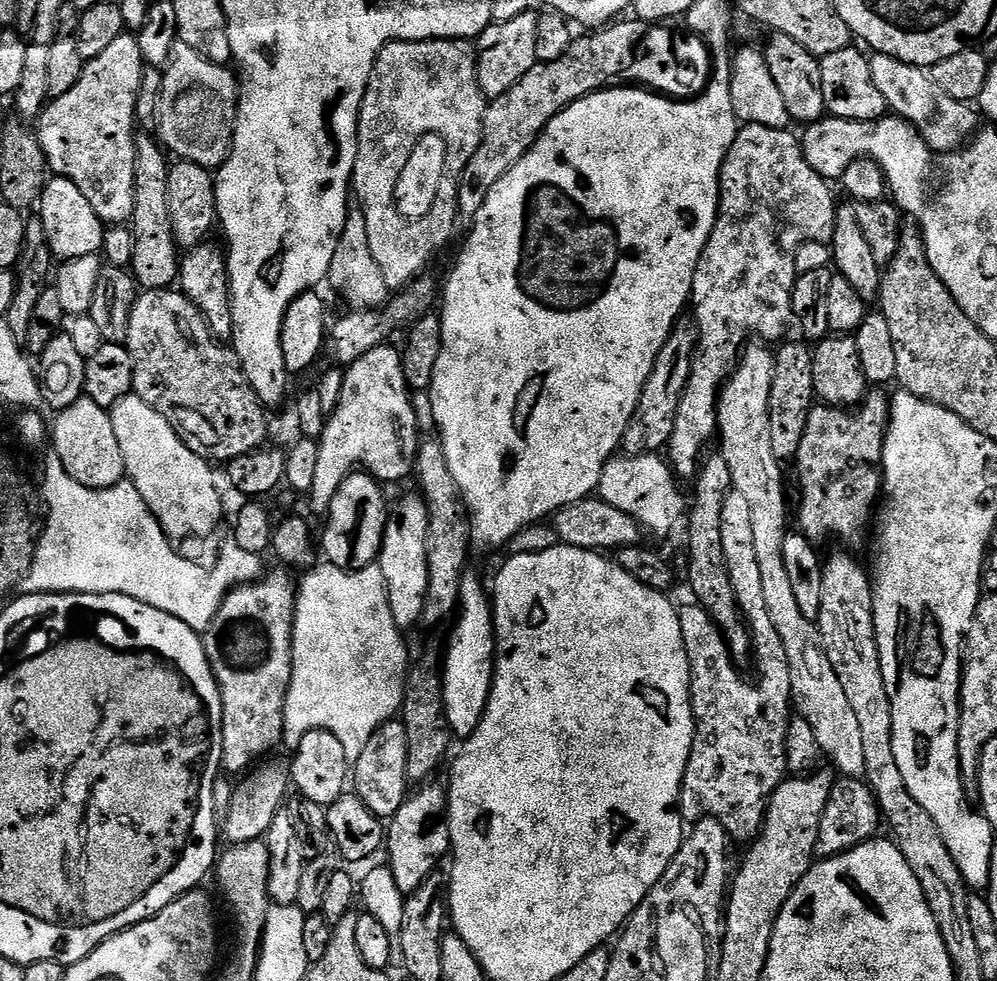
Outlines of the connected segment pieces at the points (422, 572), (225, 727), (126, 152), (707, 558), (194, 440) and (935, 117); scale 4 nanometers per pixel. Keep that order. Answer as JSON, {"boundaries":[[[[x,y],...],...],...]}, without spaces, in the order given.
{"boundaries":[[[[419,495],[408,496],[388,517],[384,528],[384,541],[380,547],[378,567],[386,578],[386,590],[390,598],[390,614],[400,629],[409,630],[421,623],[420,615],[426,606],[426,590],[430,582],[428,553],[430,551],[430,518],[428,505]]],[[[270,572],[251,584],[233,588],[202,636],[222,694],[220,763],[228,774],[247,773],[286,740],[284,703],[292,681],[292,627],[298,588],[286,573]]],[[[135,35],[119,36],[98,58],[87,61],[74,86],[66,94],[55,97],[38,117],[40,145],[48,159],[48,167],[57,176],[64,176],[82,194],[86,194],[94,214],[108,226],[124,226],[134,214],[134,174],[136,173],[136,138],[138,123],[136,103],[142,86],[146,61],[140,41]]],[[[700,488],[696,492],[696,505],[692,504],[690,508],[690,518],[692,521],[688,524],[688,584],[692,587],[695,603],[705,608],[710,614],[710,618],[720,627],[720,632],[724,636],[724,641],[728,647],[728,653],[732,655],[732,663],[737,668],[747,669],[754,660],[752,650],[752,633],[748,627],[748,621],[744,618],[744,613],[740,610],[740,603],[736,601],[736,591],[730,578],[730,570],[726,562],[726,550],[722,550],[722,502],[725,493],[719,492],[716,488]]],[[[144,290],[137,295],[130,314],[126,347],[134,366],[132,391],[146,406],[154,406],[170,426],[198,454],[209,462],[227,462],[255,448],[265,447],[268,416],[265,405],[250,386],[235,348],[221,342],[208,329],[206,318],[179,290]]],[[[876,54],[870,59],[870,74],[874,74],[874,82],[882,98],[886,98],[889,109],[912,125],[934,152],[959,152],[981,127],[981,113],[971,103],[958,102],[958,98],[950,98],[950,94],[934,86],[931,75],[923,68],[916,68],[893,56]]]]}

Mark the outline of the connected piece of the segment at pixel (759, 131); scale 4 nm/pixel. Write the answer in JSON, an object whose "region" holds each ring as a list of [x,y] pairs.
{"region":[[[744,124],[737,131],[720,171],[720,205],[716,211],[714,230],[694,270],[690,308],[691,311],[696,311],[694,323],[700,335],[700,342],[696,355],[692,357],[690,382],[682,394],[682,402],[678,406],[674,422],[674,434],[666,449],[667,459],[677,477],[695,474],[704,447],[711,440],[713,443],[717,435],[716,401],[721,388],[724,387],[724,381],[731,376],[732,369],[736,367],[742,355],[741,345],[752,338],[747,336],[757,332],[761,336],[759,339],[764,342],[781,339],[779,336],[784,332],[782,325],[764,324],[764,284],[783,282],[784,256],[791,257],[797,245],[831,245],[838,207],[838,200],[832,197],[832,188],[833,185],[823,180],[818,170],[814,170],[814,166],[806,162],[804,145],[797,133],[795,136],[788,128],[771,128],[757,124]]]}

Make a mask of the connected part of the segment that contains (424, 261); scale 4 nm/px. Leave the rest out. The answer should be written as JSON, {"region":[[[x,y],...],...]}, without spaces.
{"region":[[[395,40],[394,43],[387,44],[378,54],[372,77],[368,83],[369,88],[362,98],[360,121],[358,122],[360,145],[358,146],[356,165],[352,171],[351,187],[354,189],[355,199],[356,196],[360,199],[358,207],[365,214],[371,253],[374,254],[374,260],[378,262],[379,269],[386,278],[386,286],[391,290],[407,288],[417,278],[423,277],[427,273],[424,271],[431,266],[432,259],[452,240],[452,223],[458,220],[460,211],[458,206],[460,176],[464,173],[466,162],[470,162],[470,158],[474,158],[474,150],[478,150],[478,146],[482,142],[484,115],[489,106],[489,101],[480,88],[480,79],[476,69],[476,49],[477,45],[472,40]]]}

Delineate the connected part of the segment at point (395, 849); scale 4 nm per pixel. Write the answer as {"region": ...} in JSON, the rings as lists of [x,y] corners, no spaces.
{"region":[[[436,782],[421,783],[404,801],[404,805],[394,814],[391,820],[386,824],[386,853],[388,860],[386,866],[394,874],[394,882],[398,885],[398,890],[404,897],[409,897],[414,893],[427,879],[431,878],[437,871],[440,859],[449,855],[452,847],[452,839],[448,833],[448,790],[443,783]]]}

